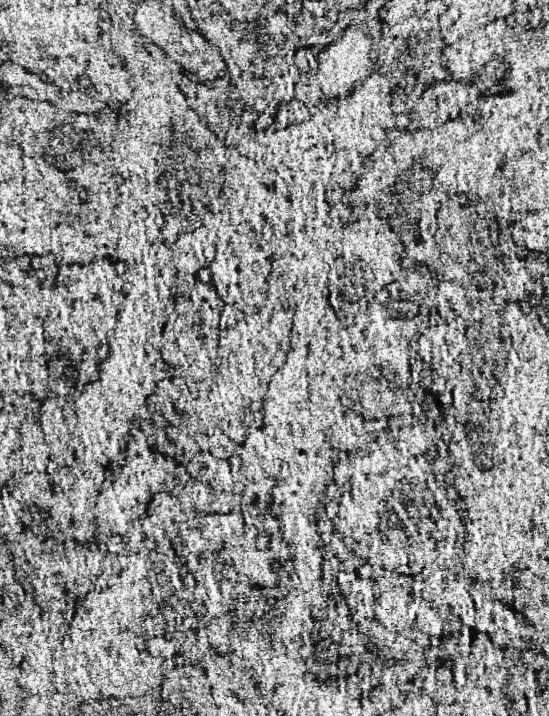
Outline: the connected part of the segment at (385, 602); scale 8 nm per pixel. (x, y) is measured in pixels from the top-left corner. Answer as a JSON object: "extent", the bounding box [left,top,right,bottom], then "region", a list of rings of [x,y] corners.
{"extent":[373,590,417,632],"region":[[[387,590],[381,592],[379,600],[375,602],[373,616],[387,628],[395,628],[397,632],[409,628],[417,614],[415,596],[409,590]]]}

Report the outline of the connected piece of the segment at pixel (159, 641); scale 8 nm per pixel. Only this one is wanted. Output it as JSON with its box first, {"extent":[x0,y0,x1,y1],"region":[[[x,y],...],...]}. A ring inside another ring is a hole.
{"extent":[145,636,181,658],"region":[[[155,636],[153,642],[149,642],[149,644],[145,646],[145,650],[147,650],[153,658],[173,658],[173,656],[177,656],[179,650],[181,650],[181,642],[177,642],[177,644],[175,644],[171,638]],[[177,644],[179,644],[179,648],[177,648]]]}

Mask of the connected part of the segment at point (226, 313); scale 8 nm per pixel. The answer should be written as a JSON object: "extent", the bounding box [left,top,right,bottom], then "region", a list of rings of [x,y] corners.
{"extent":[219,304,245,328],"region":[[[225,304],[220,313],[219,328],[233,325],[244,317],[245,314],[241,310],[235,308],[235,306],[231,306],[231,304]]]}

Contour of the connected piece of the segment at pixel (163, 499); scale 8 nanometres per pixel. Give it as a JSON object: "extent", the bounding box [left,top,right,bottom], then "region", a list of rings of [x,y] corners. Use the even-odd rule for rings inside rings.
{"extent":[141,492,177,536],"region":[[[157,492],[145,506],[141,516],[141,526],[145,536],[167,536],[171,532],[171,522],[177,512],[177,500],[169,492]]]}

